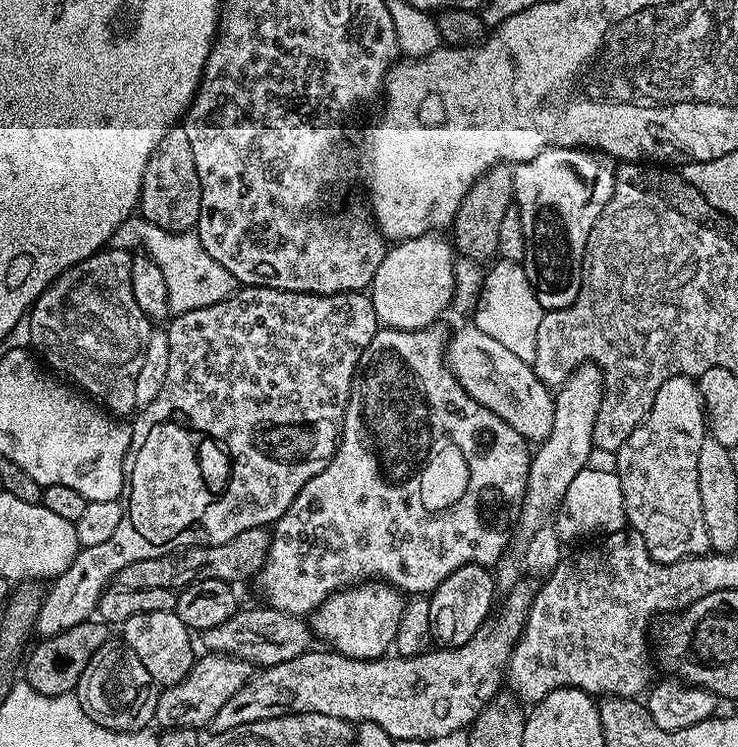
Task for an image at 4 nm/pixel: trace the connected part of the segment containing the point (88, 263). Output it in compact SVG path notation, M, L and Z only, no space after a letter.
M109 246L95 252L50 284L26 317L30 324L31 347L35 355L53 373L70 378L77 389L95 398L109 413L120 418L127 417L127 412L136 408L134 382L138 378L138 370L142 370L144 346L148 343L150 331L150 321L139 309L134 290L131 289L132 258L131 251Z

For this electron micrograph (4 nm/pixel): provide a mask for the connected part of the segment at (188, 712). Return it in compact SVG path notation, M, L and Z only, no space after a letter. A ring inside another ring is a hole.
M210 652L201 655L196 665L174 686L163 689L156 697L156 718L155 723L161 729L166 728L194 728L197 730L211 725L214 714L222 710L222 705L228 699L234 698L242 686L252 679L254 675L253 665L238 659L237 656L227 656Z

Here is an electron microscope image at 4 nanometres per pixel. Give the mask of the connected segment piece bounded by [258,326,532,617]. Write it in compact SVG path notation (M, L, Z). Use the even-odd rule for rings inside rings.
M440 326L419 328L413 332L381 327L374 334L370 346L362 350L362 358L352 376L344 429L340 431L340 444L332 455L332 461L326 466L326 470L322 470L322 474L314 474L314 478L310 478L310 482L306 482L306 486L298 490L298 498L294 498L294 502L290 502L286 511L271 525L270 550L258 577L260 592L264 595L263 603L286 614L307 617L315 612L319 604L326 602L326 598L332 593L341 591L361 577L387 582L404 594L431 594L446 578L450 578L450 574L454 574L454 570L458 570L458 566L495 565L505 555L507 548L504 547L508 544L508 536L510 540L513 535L514 517L524 498L531 465L529 441L518 430L514 430L510 422L498 418L498 414L470 398L470 394L466 394L464 387L456 380L456 375L446 363L446 332L444 336Z

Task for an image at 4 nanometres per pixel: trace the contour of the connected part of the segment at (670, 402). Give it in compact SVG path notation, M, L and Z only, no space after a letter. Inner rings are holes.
M675 376L658 386L654 406L615 453L627 523L642 534L650 558L659 564L702 556L712 548L702 514L702 494L698 494L698 454L704 439L706 421L700 385L691 376Z

